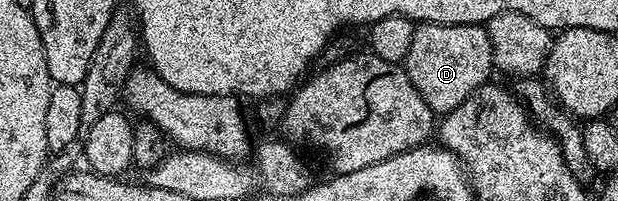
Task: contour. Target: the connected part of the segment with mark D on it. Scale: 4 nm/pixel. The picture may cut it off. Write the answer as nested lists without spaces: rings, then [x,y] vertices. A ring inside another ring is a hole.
[[[424,22],[415,25],[412,36],[412,48],[408,48],[408,56],[405,60],[405,68],[410,77],[410,82],[416,84],[416,92],[424,96],[424,104],[432,108],[436,116],[444,116],[464,104],[464,100],[472,97],[481,86],[487,85],[490,70],[495,69],[492,56],[492,44],[485,25],[475,24],[436,24]]]

